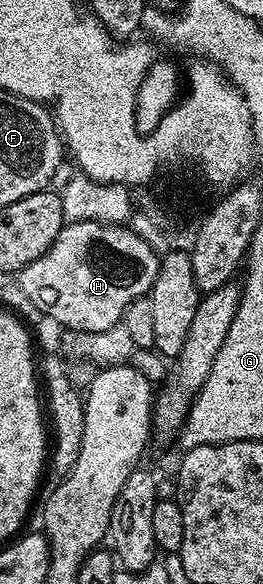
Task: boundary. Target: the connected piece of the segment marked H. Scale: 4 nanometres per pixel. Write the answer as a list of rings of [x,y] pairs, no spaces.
[[[67,222],[53,246],[17,275],[25,294],[33,298],[48,321],[56,320],[73,332],[99,332],[120,323],[128,306],[150,293],[160,259],[126,223]]]

